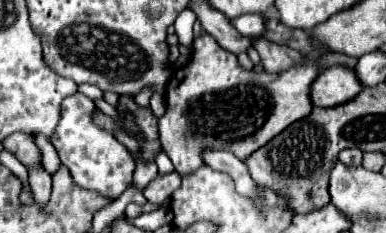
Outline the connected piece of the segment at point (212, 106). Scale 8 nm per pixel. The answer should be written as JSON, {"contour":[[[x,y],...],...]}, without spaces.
{"contour":[[[202,34],[194,40],[194,58],[188,66],[176,70],[172,74],[172,80],[166,88],[166,114],[158,120],[158,140],[162,150],[168,154],[168,158],[174,164],[174,170],[178,174],[188,174],[202,166],[202,152],[200,148],[216,148],[216,150],[228,150],[240,160],[248,158],[254,150],[270,142],[274,136],[278,136],[282,130],[286,130],[296,120],[302,120],[304,116],[310,116],[312,112],[312,100],[310,100],[310,86],[314,84],[316,76],[322,72],[322,64],[314,58],[304,58],[300,64],[294,64],[286,72],[270,74],[262,68],[244,70],[236,54],[226,52],[216,44],[216,40],[208,34]]]}

